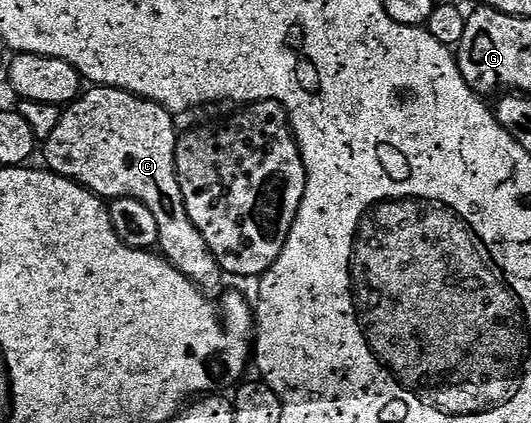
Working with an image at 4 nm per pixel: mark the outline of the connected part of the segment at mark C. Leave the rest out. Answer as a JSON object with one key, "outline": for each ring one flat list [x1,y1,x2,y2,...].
{"outline":[[93,86,86,89,76,102,62,109,55,132,51,132,51,136,43,142,44,165,53,173,78,182,92,194,98,194,103,199,134,198,147,204,147,208,151,208,159,224,160,253,176,270,183,272,183,276,187,276,195,285,200,286,206,295,213,296,221,286,223,271,207,240,203,240,199,228,195,228,195,224,191,224,191,216,187,216,187,204,179,188,175,164,179,129,177,130,173,122,176,122,174,115,159,104,148,102,145,98,129,94,119,88]]}

